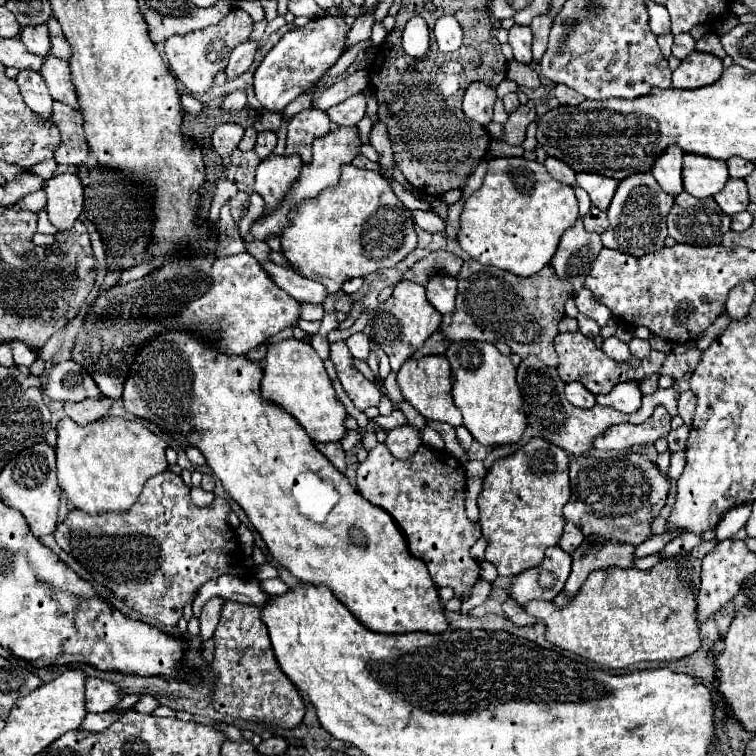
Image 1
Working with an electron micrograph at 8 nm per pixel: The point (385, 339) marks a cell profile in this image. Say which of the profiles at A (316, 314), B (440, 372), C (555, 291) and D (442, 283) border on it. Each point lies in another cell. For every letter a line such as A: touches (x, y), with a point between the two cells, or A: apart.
A: apart
B: touches (402, 364)
C: touches (440, 322)
D: touches (431, 303)

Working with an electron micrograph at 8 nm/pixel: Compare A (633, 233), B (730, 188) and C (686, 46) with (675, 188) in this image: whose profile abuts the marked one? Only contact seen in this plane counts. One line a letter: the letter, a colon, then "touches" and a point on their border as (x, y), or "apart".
A: touches (660, 186)
B: apart
C: apart

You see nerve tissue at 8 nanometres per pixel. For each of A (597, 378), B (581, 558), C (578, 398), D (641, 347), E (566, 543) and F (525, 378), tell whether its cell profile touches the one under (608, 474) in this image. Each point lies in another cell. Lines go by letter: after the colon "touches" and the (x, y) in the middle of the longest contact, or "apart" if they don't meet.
A: apart
B: touches (609, 540)
C: apart
D: apart
E: touches (576, 527)
F: touches (581, 455)

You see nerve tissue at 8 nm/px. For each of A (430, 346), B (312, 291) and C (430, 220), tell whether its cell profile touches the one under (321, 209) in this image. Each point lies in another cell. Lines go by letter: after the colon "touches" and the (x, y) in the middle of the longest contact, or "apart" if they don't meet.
A: apart
B: touches (313, 279)
C: touches (413, 218)

